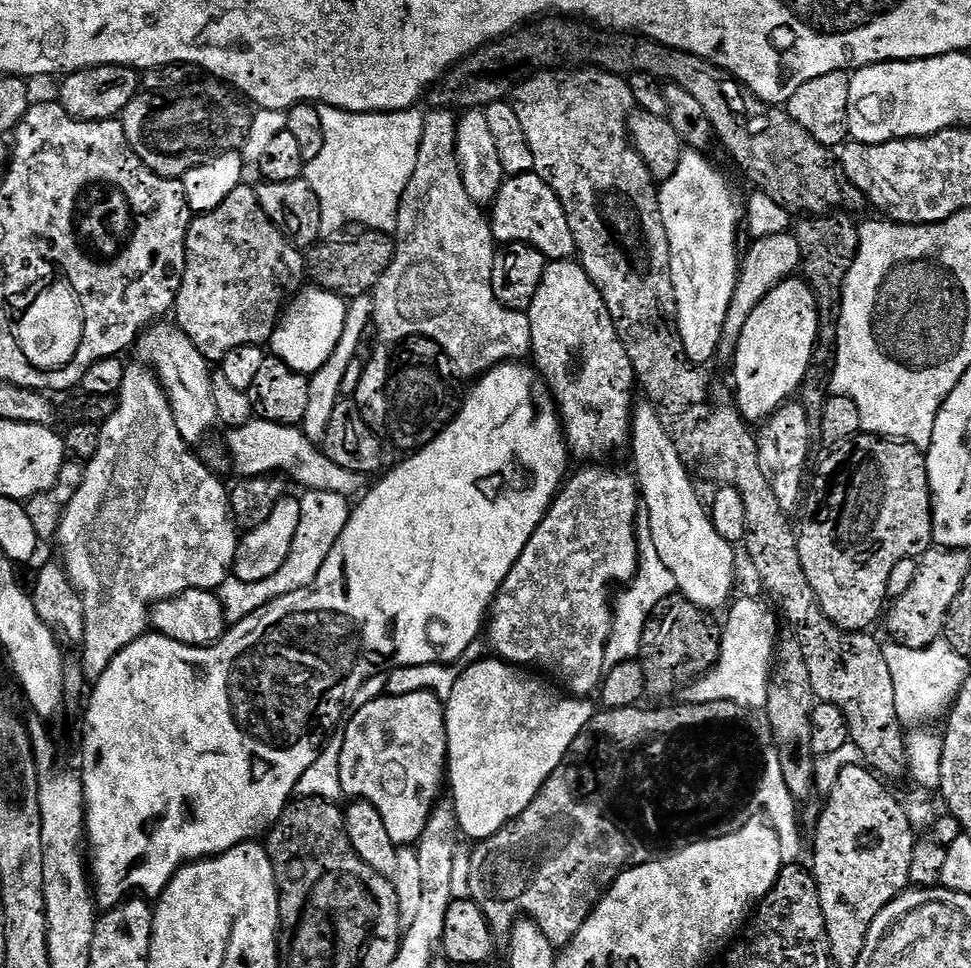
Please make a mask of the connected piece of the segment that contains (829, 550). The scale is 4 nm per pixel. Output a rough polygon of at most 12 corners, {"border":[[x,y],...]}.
{"border":[[833,447],[798,524],[845,632],[881,619],[894,566],[933,547],[925,453]]}

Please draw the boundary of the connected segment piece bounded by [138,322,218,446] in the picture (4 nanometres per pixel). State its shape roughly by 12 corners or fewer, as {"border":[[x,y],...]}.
{"border":[[175,323],[139,337],[139,359],[168,395],[178,434],[218,424],[210,361]]}

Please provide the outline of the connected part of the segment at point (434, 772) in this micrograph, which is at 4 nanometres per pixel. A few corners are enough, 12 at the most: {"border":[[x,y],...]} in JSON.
{"border":[[385,694],[347,717],[340,791],[415,845],[446,784],[444,704]]}

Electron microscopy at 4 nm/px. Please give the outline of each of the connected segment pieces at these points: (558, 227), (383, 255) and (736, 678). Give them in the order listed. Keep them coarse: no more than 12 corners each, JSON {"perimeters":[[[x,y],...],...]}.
{"perimeters":[[[535,174],[505,179],[492,237],[549,262],[577,255],[558,194]],[[387,232],[307,249],[306,276],[345,298],[373,291],[394,258]],[[733,599],[718,662],[683,689],[689,704],[768,701],[776,620]]]}

